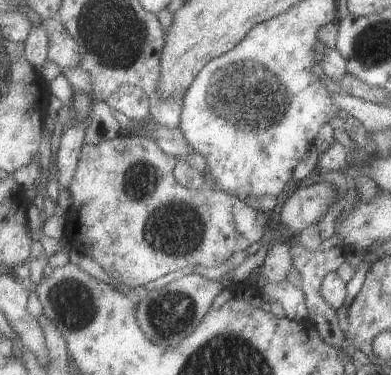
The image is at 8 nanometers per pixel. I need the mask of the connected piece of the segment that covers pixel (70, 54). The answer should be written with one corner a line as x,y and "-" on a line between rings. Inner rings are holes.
54,17
45,20
43,24
51,39
49,61
54,61
62,70
82,66
82,45
68,31
63,20

